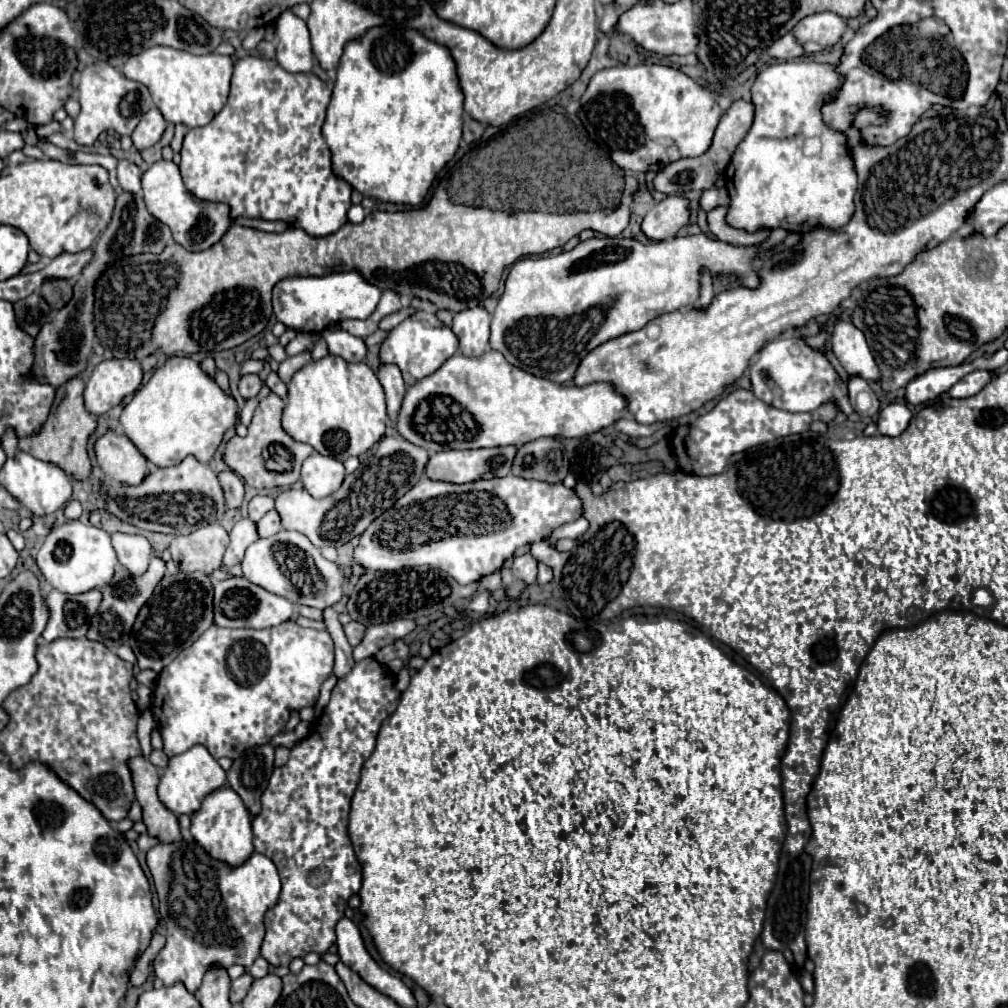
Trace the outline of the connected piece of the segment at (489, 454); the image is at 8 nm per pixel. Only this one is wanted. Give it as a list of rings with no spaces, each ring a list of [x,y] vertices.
[[[516,447],[470,449],[470,451],[440,451],[430,455],[426,477],[454,485],[472,483],[484,477],[506,477],[510,473]]]

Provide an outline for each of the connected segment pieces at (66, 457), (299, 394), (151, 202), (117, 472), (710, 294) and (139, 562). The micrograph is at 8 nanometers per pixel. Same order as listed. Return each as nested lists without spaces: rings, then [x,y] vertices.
[[[82,377],[64,383],[64,387],[58,387],[56,403],[54,403],[50,417],[44,423],[40,435],[18,439],[18,451],[30,453],[32,457],[36,457],[40,461],[54,463],[56,467],[60,467],[64,473],[68,473],[76,481],[84,481],[92,473],[92,461],[88,457],[88,439],[96,429],[96,419],[92,417],[92,413],[86,411],[82,393],[84,393]]]
[[[326,355],[320,361],[310,361],[308,365],[304,365],[288,383],[288,403],[284,407],[282,427],[294,441],[312,445],[320,455],[328,455],[338,461],[346,461],[348,457],[360,457],[384,435],[384,389],[366,363],[344,363],[344,359],[340,357]]]
[[[156,161],[150,165],[148,171],[142,173],[142,191],[144,191],[144,203],[148,211],[170,227],[172,237],[176,243],[186,247],[188,251],[204,251],[218,243],[222,235],[232,225],[232,219],[228,217],[228,207],[220,203],[204,203],[202,199],[196,199],[182,183],[178,165],[174,161]]]
[[[108,431],[96,441],[96,457],[102,471],[120,485],[136,487],[150,475],[148,459],[128,437],[114,431]]]
[[[704,275],[702,277],[702,293],[700,293],[700,301],[698,301],[698,309],[704,311],[714,299],[714,289],[712,289],[712,277]]]
[[[116,531],[116,533],[112,533],[112,545],[118,553],[118,561],[132,575],[142,575],[148,569],[152,547],[150,547],[146,537]]]

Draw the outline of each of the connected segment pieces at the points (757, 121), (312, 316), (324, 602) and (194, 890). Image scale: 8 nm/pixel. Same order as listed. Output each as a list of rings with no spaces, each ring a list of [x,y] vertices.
[[[814,61],[774,63],[760,71],[752,85],[752,103],[756,107],[754,123],[726,167],[726,189],[730,195],[726,225],[748,233],[756,233],[760,229],[806,233],[816,227],[838,229],[848,223],[854,211],[854,195],[858,185],[856,171],[848,149],[844,147],[844,133],[832,131],[820,117],[820,103],[824,97],[834,95],[838,87],[840,75],[836,75],[834,67]]]
[[[358,271],[330,273],[326,277],[292,277],[276,283],[272,291],[274,315],[286,329],[302,333],[322,333],[330,323],[340,323],[346,319],[368,319],[380,299],[382,291],[364,283]]]
[[[280,531],[268,539],[258,539],[246,549],[242,559],[244,577],[296,605],[308,605],[316,609],[326,609],[336,605],[344,597],[346,575],[342,567],[322,557],[322,553],[300,533],[296,531]]]
[[[158,843],[146,855],[154,887],[160,899],[160,911],[166,921],[166,945],[154,959],[154,973],[166,985],[184,983],[190,993],[196,993],[202,985],[202,977],[214,967],[242,965],[250,969],[260,957],[260,945],[264,941],[264,913],[278,903],[282,881],[276,865],[262,853],[252,853],[250,859],[240,867],[228,867],[222,861],[212,859],[198,843]]]

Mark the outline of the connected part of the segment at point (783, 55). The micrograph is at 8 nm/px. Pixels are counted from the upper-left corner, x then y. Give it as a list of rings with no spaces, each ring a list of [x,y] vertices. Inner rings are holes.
[[[788,33],[788,35],[780,37],[780,39],[778,39],[770,49],[768,49],[768,53],[770,53],[772,57],[780,59],[780,61],[798,59],[798,57],[804,57],[804,55],[806,55],[804,47],[796,41],[796,37],[794,37],[792,33]]]

